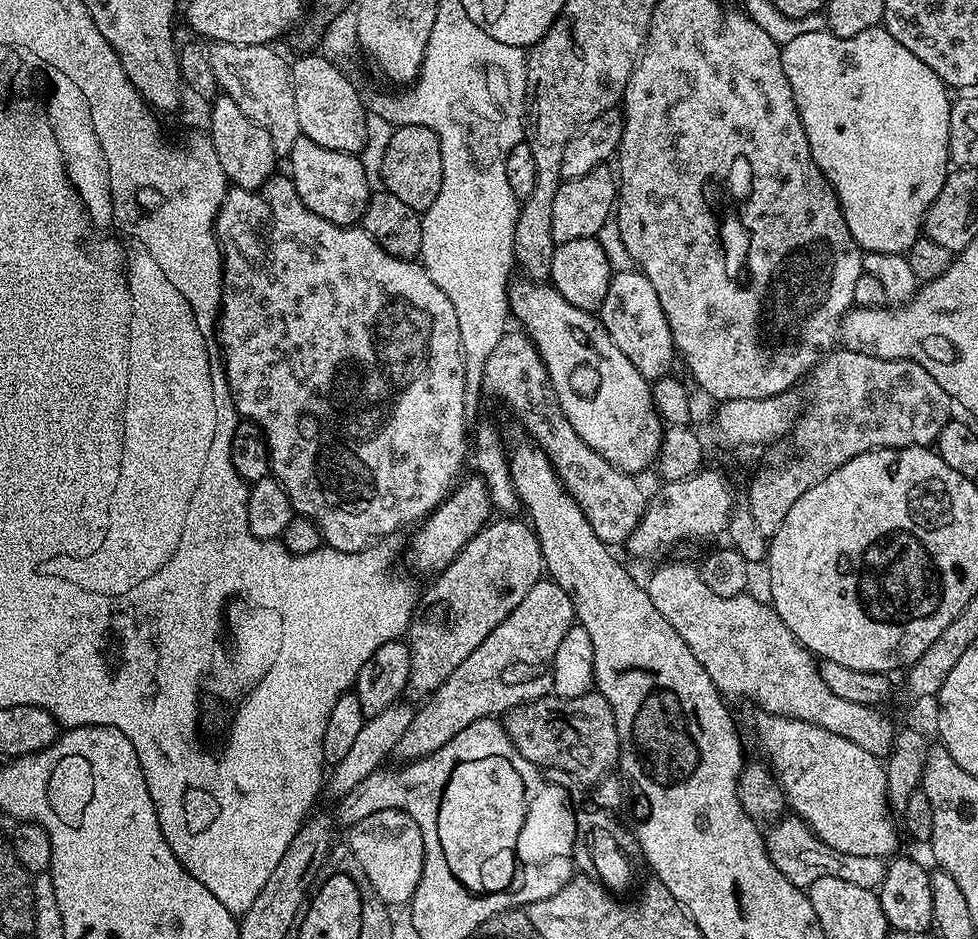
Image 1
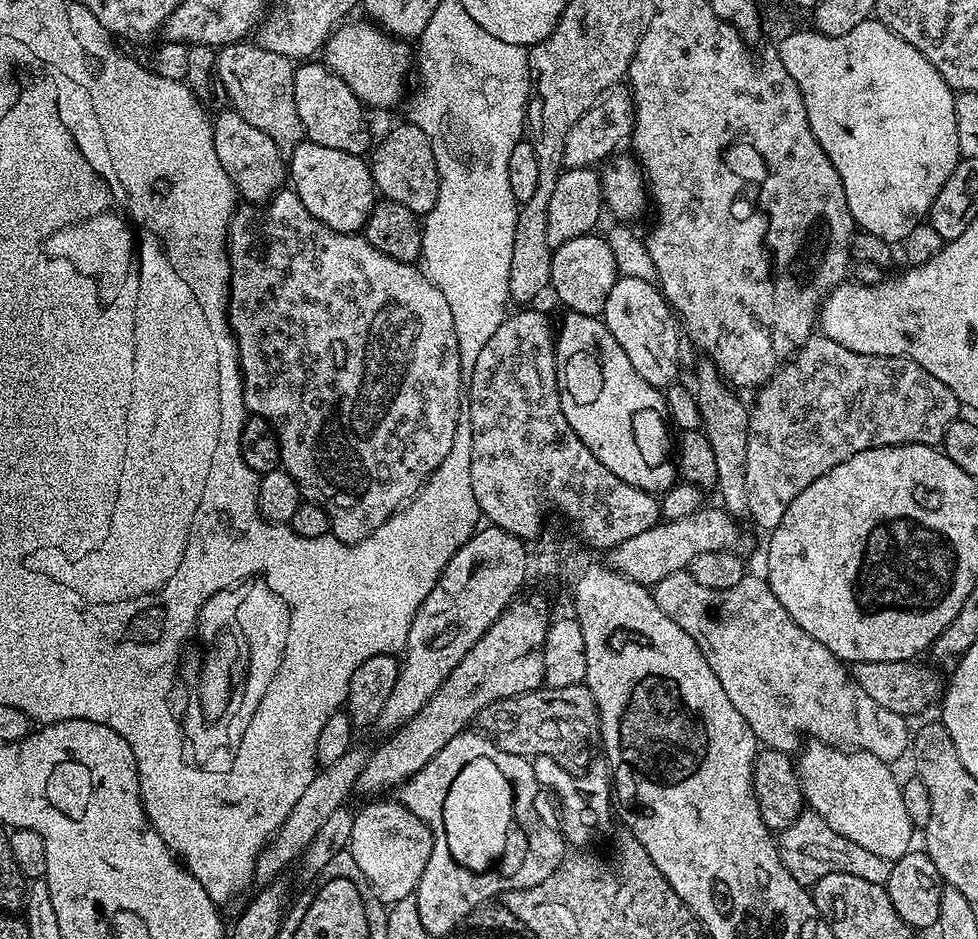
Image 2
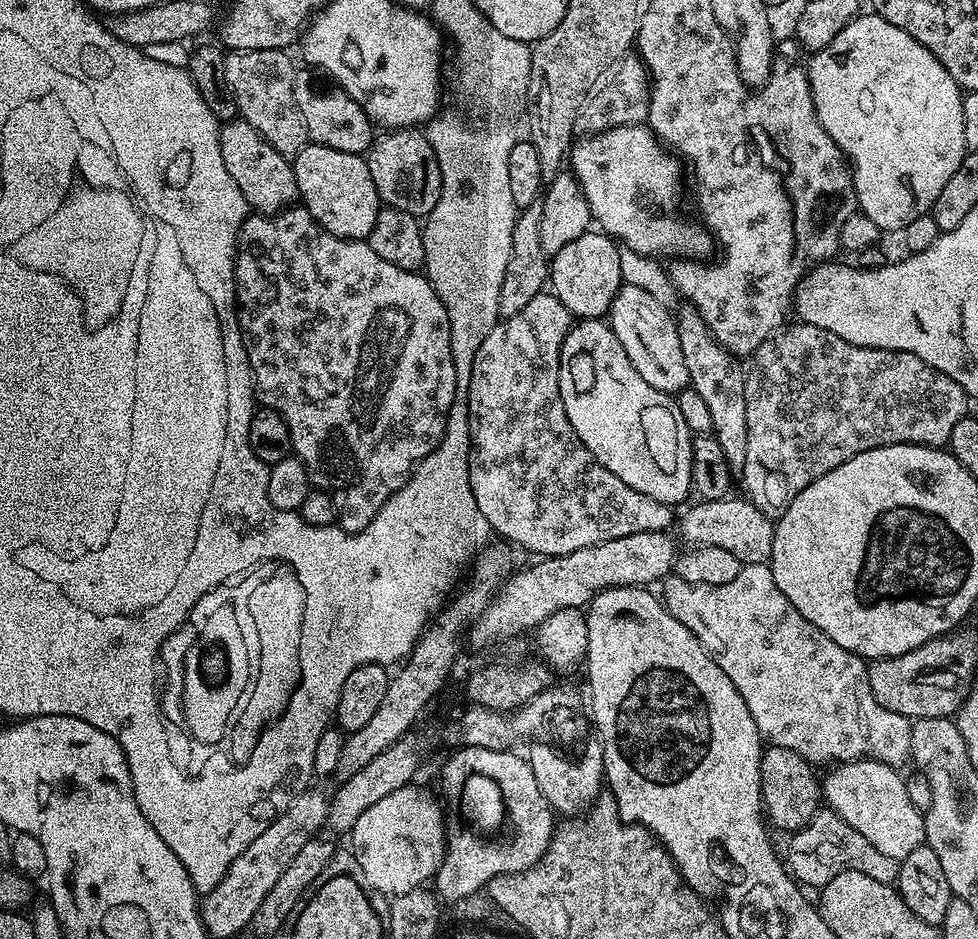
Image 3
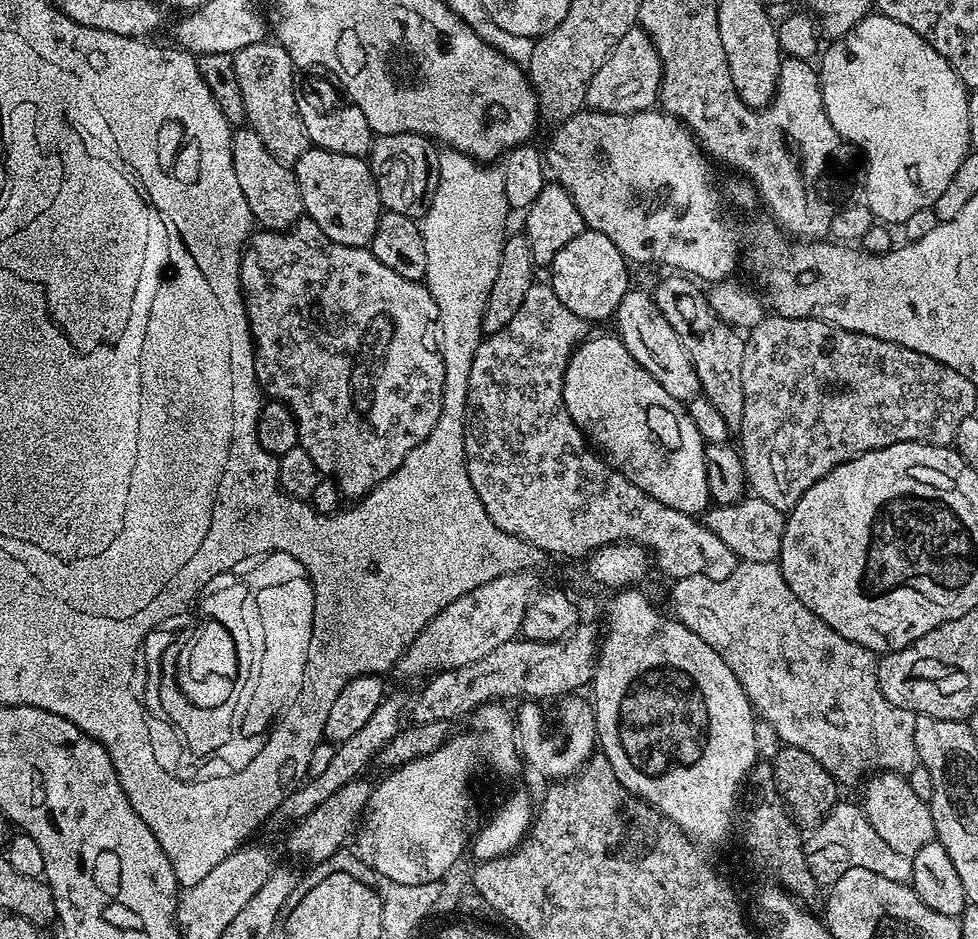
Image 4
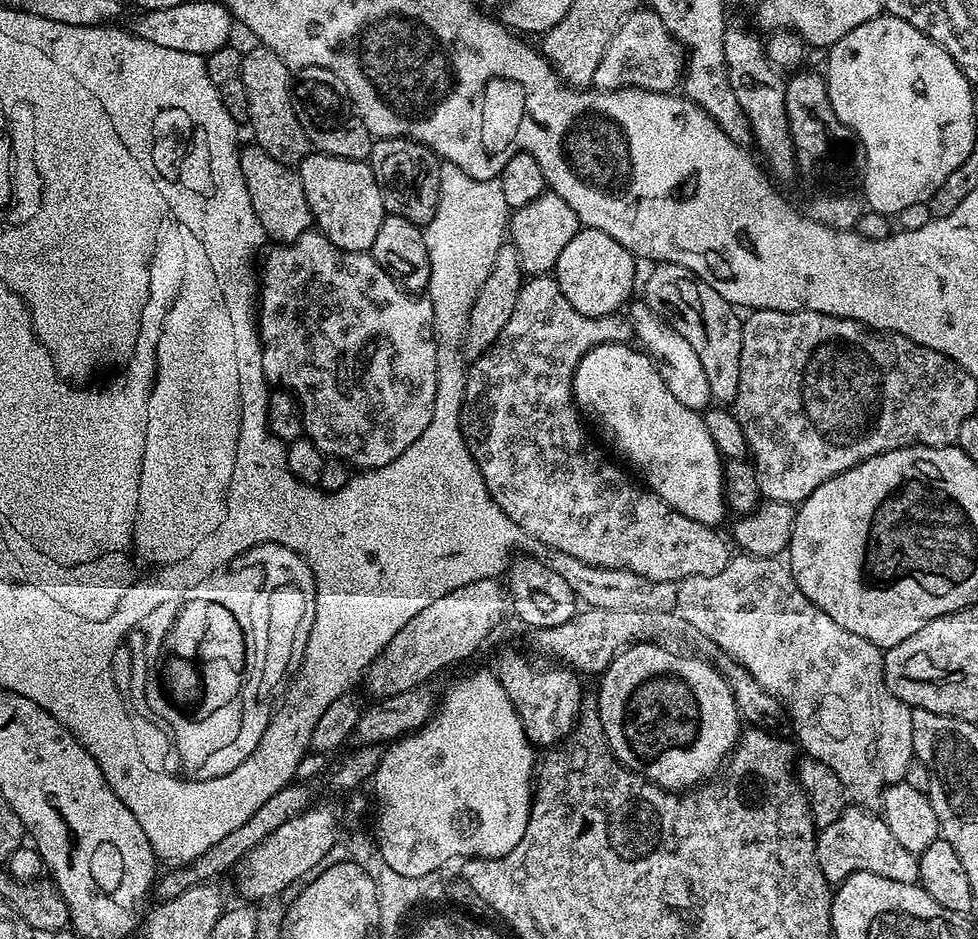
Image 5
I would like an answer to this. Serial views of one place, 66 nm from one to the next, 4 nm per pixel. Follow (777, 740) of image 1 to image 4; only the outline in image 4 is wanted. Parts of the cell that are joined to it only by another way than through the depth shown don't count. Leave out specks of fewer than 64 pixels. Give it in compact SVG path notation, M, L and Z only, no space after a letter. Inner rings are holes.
M878 772L863 785L863 788L863 812L866 814L870 826L874 826L874 830L878 830L878 838L882 838L882 842L886 842L886 846L890 846L890 850L896 850L898 854L910 858L914 854L918 854L918 850L922 850L922 846L926 846L926 842L934 839L936 831L930 804L914 794L907 775L899 772Z

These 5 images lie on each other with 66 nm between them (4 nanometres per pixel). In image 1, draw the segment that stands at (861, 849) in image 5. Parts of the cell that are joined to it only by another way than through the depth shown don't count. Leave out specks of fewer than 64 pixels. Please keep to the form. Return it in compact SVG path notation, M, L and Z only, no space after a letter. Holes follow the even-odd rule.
M781 818L767 829L766 843L768 857L774 862L783 876L798 888L807 889L818 878L842 878L842 882L854 882L854 886L879 889L884 870L885 861L878 856L863 856L862 854L842 854L816 839L815 834L808 829L808 825L799 818Z

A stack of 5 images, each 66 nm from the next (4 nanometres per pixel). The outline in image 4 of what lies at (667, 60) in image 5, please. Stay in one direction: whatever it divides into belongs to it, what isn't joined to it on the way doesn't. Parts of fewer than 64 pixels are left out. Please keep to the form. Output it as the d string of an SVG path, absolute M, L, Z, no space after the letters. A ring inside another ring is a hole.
M631 28L614 46L614 50L598 66L598 74L588 87L587 107L594 112L646 112L657 103L660 95L662 62L654 42L644 33L643 28Z

